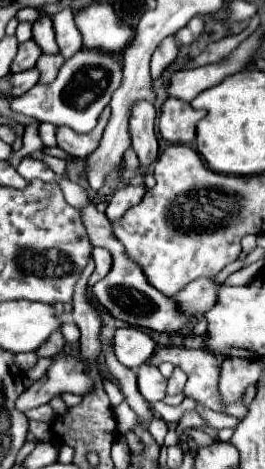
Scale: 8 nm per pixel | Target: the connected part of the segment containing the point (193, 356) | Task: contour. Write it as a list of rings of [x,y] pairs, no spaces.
[[[159,347],[153,353],[149,363],[159,367],[165,361],[169,361],[175,367],[181,367],[185,371],[185,375],[187,375],[187,385],[185,385],[185,391],[183,391],[185,397],[191,397],[191,399],[203,403],[205,407],[209,407],[213,411],[223,411],[223,413],[229,413],[229,415],[239,417],[239,419],[243,419],[247,415],[247,409],[245,409],[245,405],[241,401],[235,403],[235,405],[229,405],[229,407],[225,407],[221,403],[221,395],[219,395],[219,389],[217,389],[217,383],[219,383],[219,363],[217,363],[217,359],[215,359],[215,355],[211,351],[207,351],[207,349],[187,349],[187,347]]]

